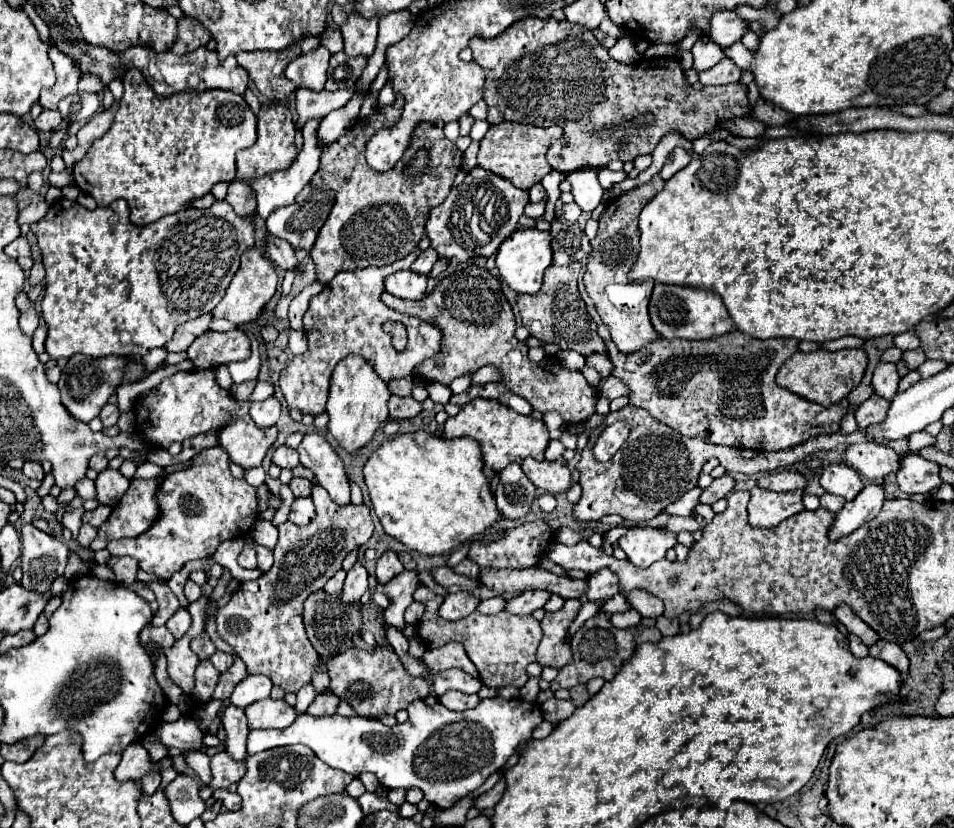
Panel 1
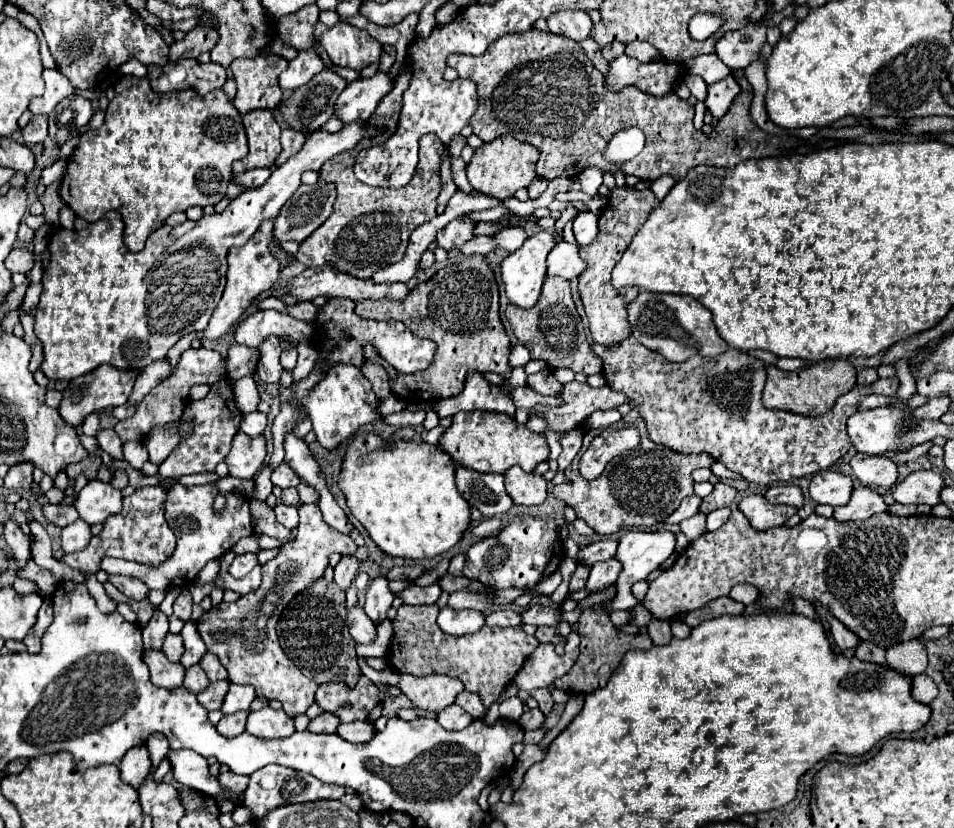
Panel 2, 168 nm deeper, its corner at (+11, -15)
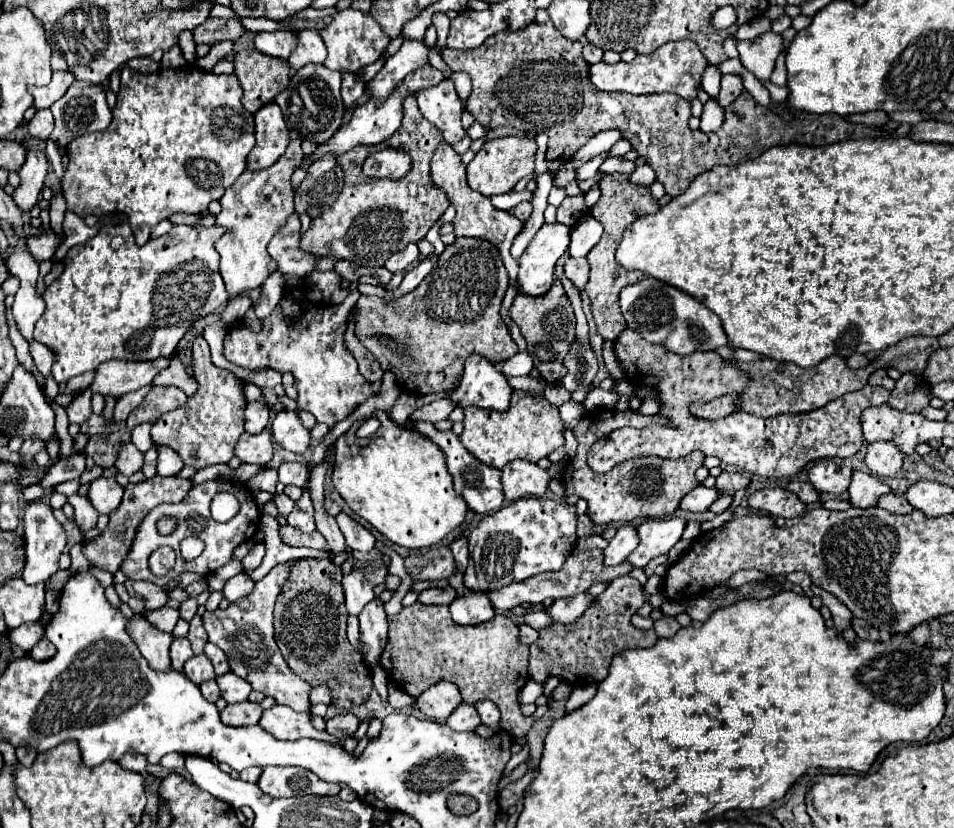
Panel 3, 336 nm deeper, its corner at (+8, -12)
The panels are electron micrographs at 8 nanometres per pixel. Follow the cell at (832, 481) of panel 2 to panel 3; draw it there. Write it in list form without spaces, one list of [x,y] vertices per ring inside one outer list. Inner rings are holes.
[[[819,461],[809,469],[809,481],[819,493],[843,495],[849,487],[853,469],[837,465],[833,461]]]

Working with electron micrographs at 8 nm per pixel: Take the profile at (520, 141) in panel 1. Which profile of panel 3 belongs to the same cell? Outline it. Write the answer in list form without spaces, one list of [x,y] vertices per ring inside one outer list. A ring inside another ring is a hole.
[[[499,137],[485,141],[481,151],[475,159],[467,165],[467,181],[469,187],[491,197],[499,193],[509,193],[521,179],[533,175],[533,159],[535,159],[537,145],[531,139],[517,139],[517,137]]]

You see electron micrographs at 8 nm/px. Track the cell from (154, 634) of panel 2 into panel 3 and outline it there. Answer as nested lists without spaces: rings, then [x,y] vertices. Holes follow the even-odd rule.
[[[161,607],[161,609],[153,609],[153,611],[145,611],[143,615],[145,615],[145,619],[153,627],[157,627],[161,631],[167,631],[167,633],[173,631],[173,627],[175,627],[175,623],[179,619],[179,611],[171,609],[171,607]]]

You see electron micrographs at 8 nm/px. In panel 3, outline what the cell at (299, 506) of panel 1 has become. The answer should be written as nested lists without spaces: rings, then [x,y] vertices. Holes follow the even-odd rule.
[[[281,493],[281,495],[275,497],[275,505],[277,505],[277,511],[279,511],[283,517],[287,517],[287,515],[293,511],[293,505],[295,505],[295,503],[293,503],[287,495]]]

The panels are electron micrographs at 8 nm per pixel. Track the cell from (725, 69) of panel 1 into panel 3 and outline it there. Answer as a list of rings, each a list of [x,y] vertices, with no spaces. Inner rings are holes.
[[[723,75],[721,77],[721,91],[715,97],[715,101],[725,109],[737,99],[737,95],[741,91],[743,91],[743,81],[741,81],[739,75]]]

